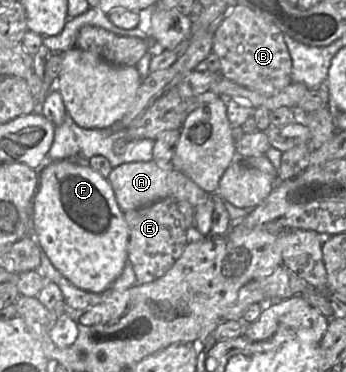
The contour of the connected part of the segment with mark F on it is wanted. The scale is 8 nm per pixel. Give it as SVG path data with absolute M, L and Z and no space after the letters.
M62 159L46 161L38 170L38 187L32 201L32 236L36 240L42 252L44 252L53 266L59 270L72 284L80 289L102 293L106 291L122 274L127 262L127 250L129 242L129 229L124 218L124 211L117 203L114 191L107 178L93 170L87 163L75 159Z

